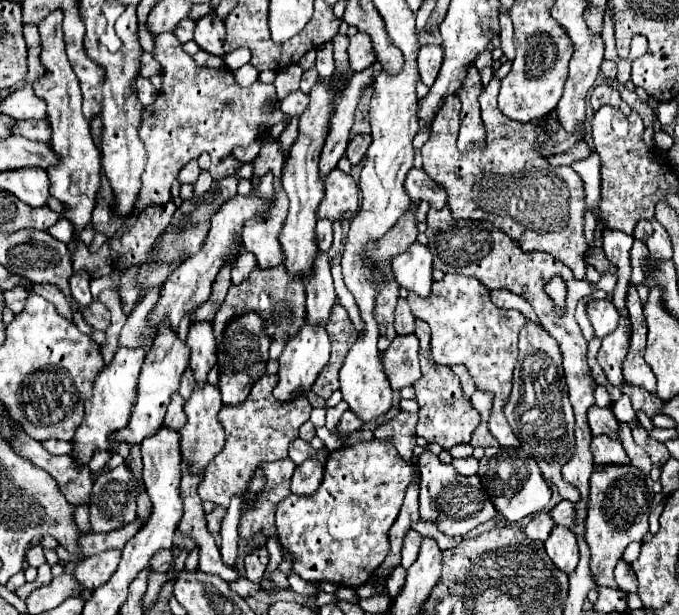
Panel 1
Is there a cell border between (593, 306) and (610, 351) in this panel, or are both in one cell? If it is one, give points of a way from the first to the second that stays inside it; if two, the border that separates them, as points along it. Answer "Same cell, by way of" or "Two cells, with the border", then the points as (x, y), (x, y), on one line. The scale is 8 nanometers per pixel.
Two cells, with the border (602, 338), (606, 338), (606, 335), (609, 335), (611, 332), (615, 331), (615, 328), (618, 328), (618, 323), (621, 316)

